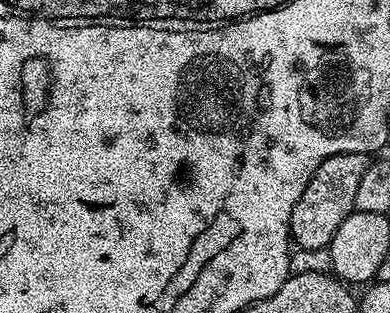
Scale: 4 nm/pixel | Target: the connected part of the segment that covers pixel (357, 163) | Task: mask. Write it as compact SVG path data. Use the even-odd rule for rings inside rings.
M341 153L332 155L316 167L304 195L300 195L296 207L292 207L290 220L290 240L299 249L325 249L336 235L340 223L355 212L358 192L364 188L364 171L368 164L367 154Z

